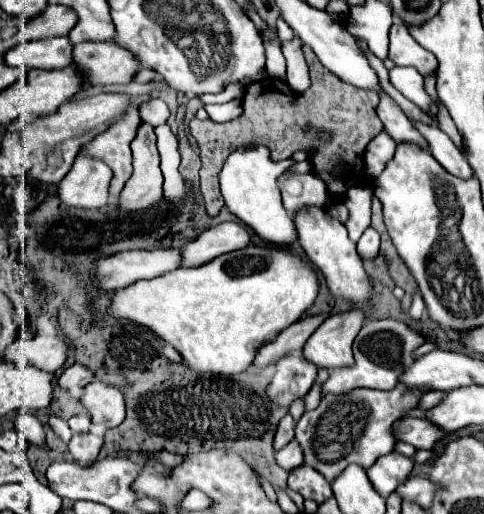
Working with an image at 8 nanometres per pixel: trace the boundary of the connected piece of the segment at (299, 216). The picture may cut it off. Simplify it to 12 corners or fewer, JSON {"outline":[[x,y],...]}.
{"outline":[[320,207],[292,219],[330,293],[368,301],[372,287],[346,227]]}

